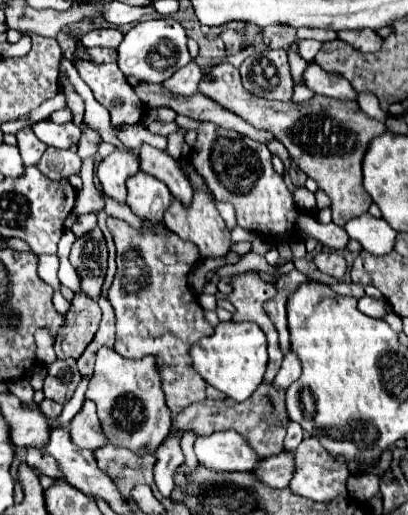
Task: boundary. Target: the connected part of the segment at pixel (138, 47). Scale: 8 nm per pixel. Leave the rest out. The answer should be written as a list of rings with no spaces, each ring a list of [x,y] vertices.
[[[173,17],[163,19],[149,19],[137,23],[117,47],[119,53],[119,69],[123,75],[133,75],[145,83],[163,83],[169,79],[177,69],[185,67],[191,57],[187,51],[187,35],[185,29]]]

